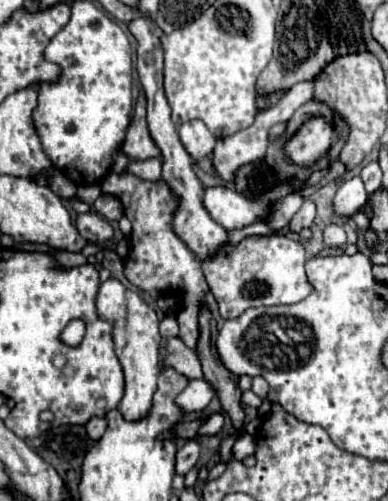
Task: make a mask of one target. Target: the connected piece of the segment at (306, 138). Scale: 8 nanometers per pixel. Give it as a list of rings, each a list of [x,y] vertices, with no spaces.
[[[310,117],[300,131],[286,143],[286,155],[302,167],[312,167],[338,139],[334,125],[322,117]]]

